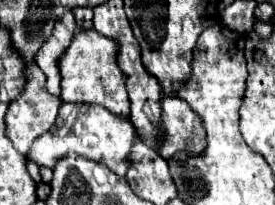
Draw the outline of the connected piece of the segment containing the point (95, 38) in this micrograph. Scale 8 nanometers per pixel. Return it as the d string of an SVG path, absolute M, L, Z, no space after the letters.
M96 30L76 32L72 44L62 52L58 66L62 76L60 98L64 102L98 104L112 110L114 114L128 116L128 94L124 86L124 74L118 70L116 64L116 42L98 34Z

